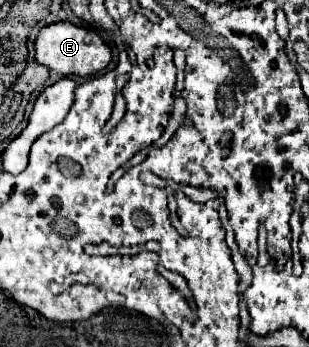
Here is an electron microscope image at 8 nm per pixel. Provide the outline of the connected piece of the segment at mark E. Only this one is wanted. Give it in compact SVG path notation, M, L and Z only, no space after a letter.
M54 22L44 26L38 32L34 50L36 50L36 62L60 76L92 76L104 70L112 58L108 44L94 30L80 28L70 22Z

